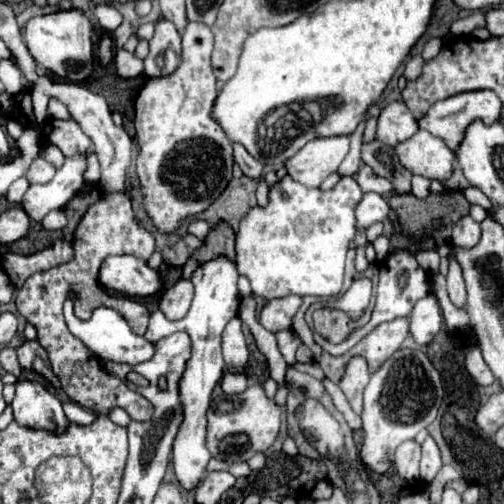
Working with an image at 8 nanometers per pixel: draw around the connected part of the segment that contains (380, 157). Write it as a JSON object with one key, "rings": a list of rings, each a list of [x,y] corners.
{"rings":[[[379,140],[363,142],[361,146],[361,160],[377,172],[377,176],[385,176],[393,182],[397,194],[407,194],[411,190],[411,172],[401,166],[395,148],[387,146]]]}

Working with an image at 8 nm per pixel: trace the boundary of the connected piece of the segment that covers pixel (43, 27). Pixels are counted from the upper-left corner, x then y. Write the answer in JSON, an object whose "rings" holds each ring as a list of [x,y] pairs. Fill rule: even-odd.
{"rings":[[[79,8],[59,10],[45,16],[33,16],[25,24],[25,42],[35,58],[35,62],[57,74],[67,78],[69,82],[83,82],[93,72],[93,26],[87,14]]]}

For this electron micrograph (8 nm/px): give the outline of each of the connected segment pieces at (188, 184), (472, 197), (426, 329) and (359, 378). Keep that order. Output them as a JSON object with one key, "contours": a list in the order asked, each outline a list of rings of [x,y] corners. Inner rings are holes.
{"contours":[[[[189,22],[177,72],[147,80],[135,100],[135,138],[141,146],[137,176],[145,196],[145,210],[161,232],[171,232],[181,220],[203,212],[231,180],[231,140],[213,116],[219,90],[211,68],[211,52],[213,32],[205,24]]],[[[467,186],[467,188],[455,188],[455,190],[461,192],[471,204],[489,204],[489,198],[487,198],[479,188],[473,188],[473,192],[471,192],[471,188],[473,188],[473,186]]],[[[427,294],[425,298],[421,298],[415,304],[409,316],[409,322],[411,322],[411,334],[415,342],[421,346],[427,346],[443,326],[443,316],[441,316],[437,298],[433,294]]],[[[353,356],[347,362],[345,374],[339,380],[339,388],[343,390],[343,394],[347,396],[351,408],[361,414],[361,406],[363,406],[363,388],[369,382],[369,366],[367,360],[363,356]]]]}

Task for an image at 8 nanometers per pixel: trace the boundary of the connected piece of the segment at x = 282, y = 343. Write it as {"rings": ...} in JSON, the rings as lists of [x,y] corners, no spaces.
{"rings":[[[279,330],[279,332],[275,332],[275,338],[277,338],[277,346],[279,346],[279,352],[283,354],[285,362],[293,364],[295,362],[295,350],[301,344],[299,336],[293,330]]]}

